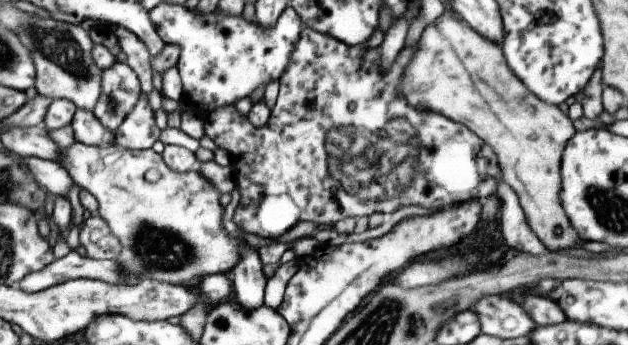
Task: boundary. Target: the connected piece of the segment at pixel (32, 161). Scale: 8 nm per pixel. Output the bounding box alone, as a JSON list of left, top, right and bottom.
[24,157,73,198]

